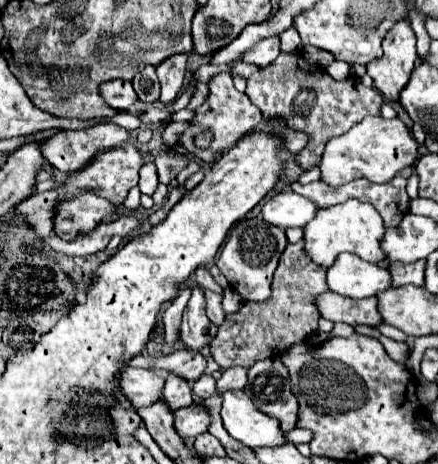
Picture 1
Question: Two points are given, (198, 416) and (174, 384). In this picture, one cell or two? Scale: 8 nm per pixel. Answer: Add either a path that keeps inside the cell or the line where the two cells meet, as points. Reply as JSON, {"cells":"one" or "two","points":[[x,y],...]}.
{"cells":"two","points":[[174,413],[176,412],[176,410],[179,410],[180,408],[187,408],[189,405],[192,405],[194,398]]}

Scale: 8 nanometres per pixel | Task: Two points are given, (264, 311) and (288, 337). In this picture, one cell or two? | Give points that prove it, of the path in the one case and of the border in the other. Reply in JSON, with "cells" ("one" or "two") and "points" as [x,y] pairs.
{"cells":"one","points":[[277,327]]}

